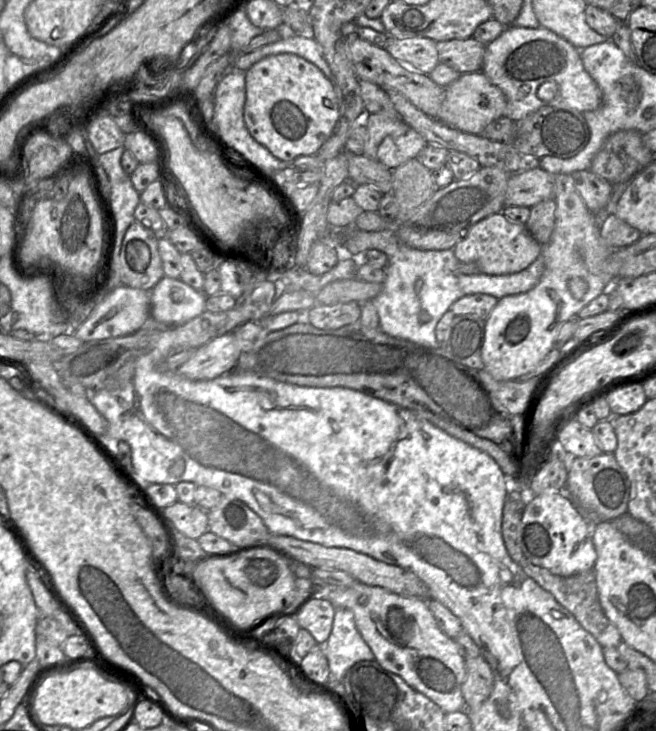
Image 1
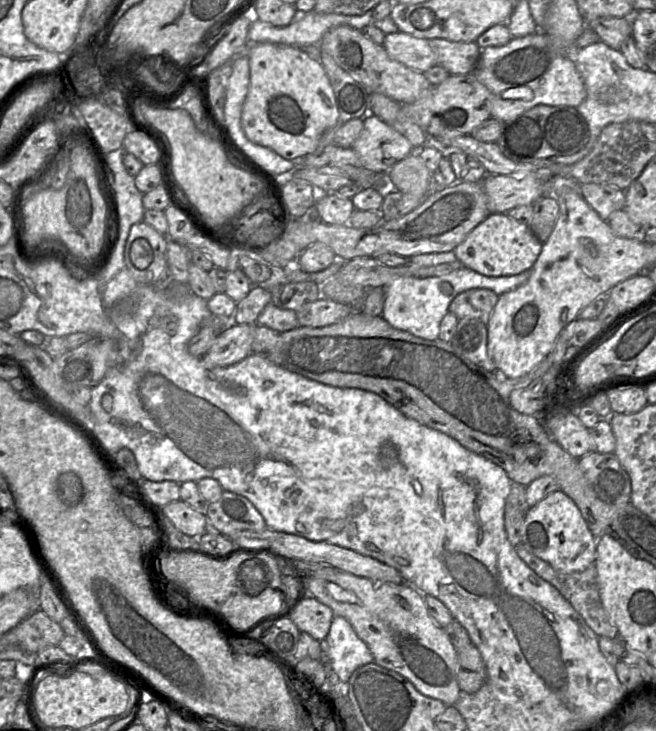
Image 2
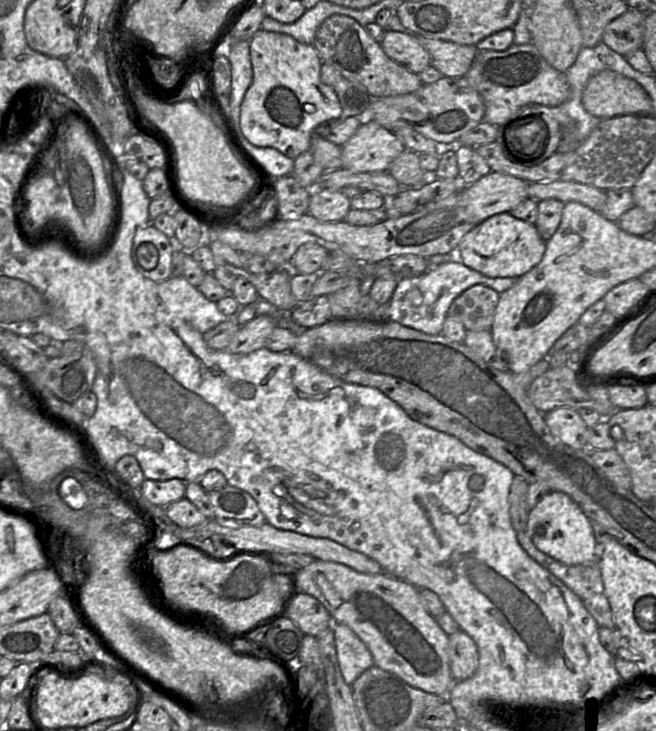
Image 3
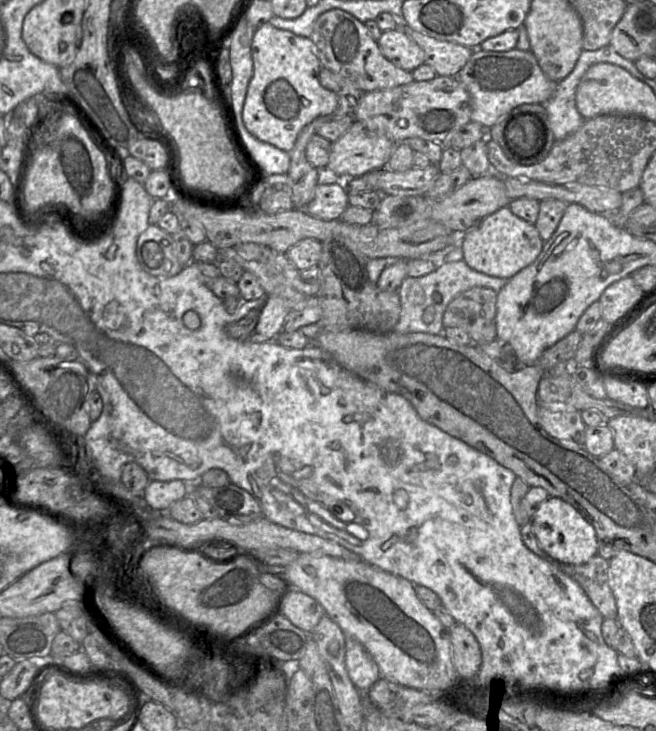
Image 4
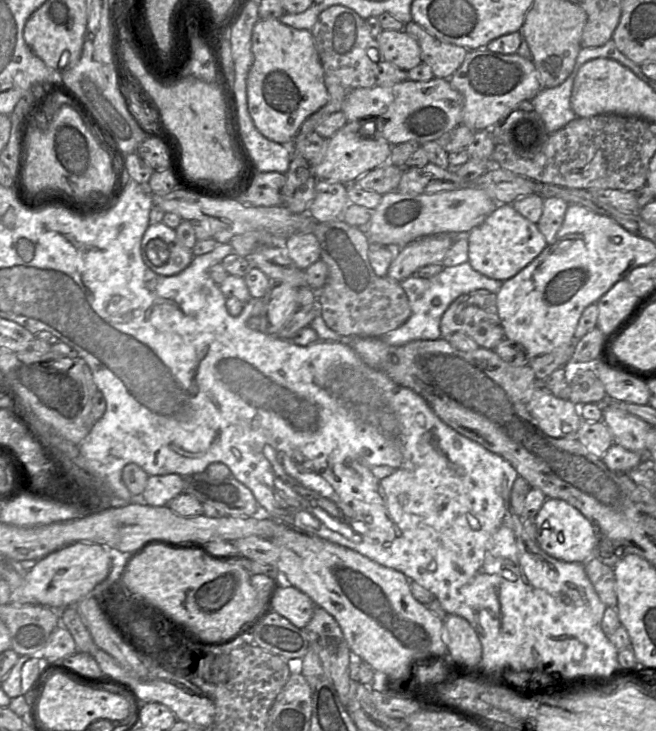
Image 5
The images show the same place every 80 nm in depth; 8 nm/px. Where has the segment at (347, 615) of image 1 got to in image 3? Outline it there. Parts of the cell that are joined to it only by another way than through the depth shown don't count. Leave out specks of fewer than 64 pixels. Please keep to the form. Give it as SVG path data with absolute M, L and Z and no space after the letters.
M333 623L332 630L342 676L347 684L352 685L365 670L375 665L373 656L348 626Z

